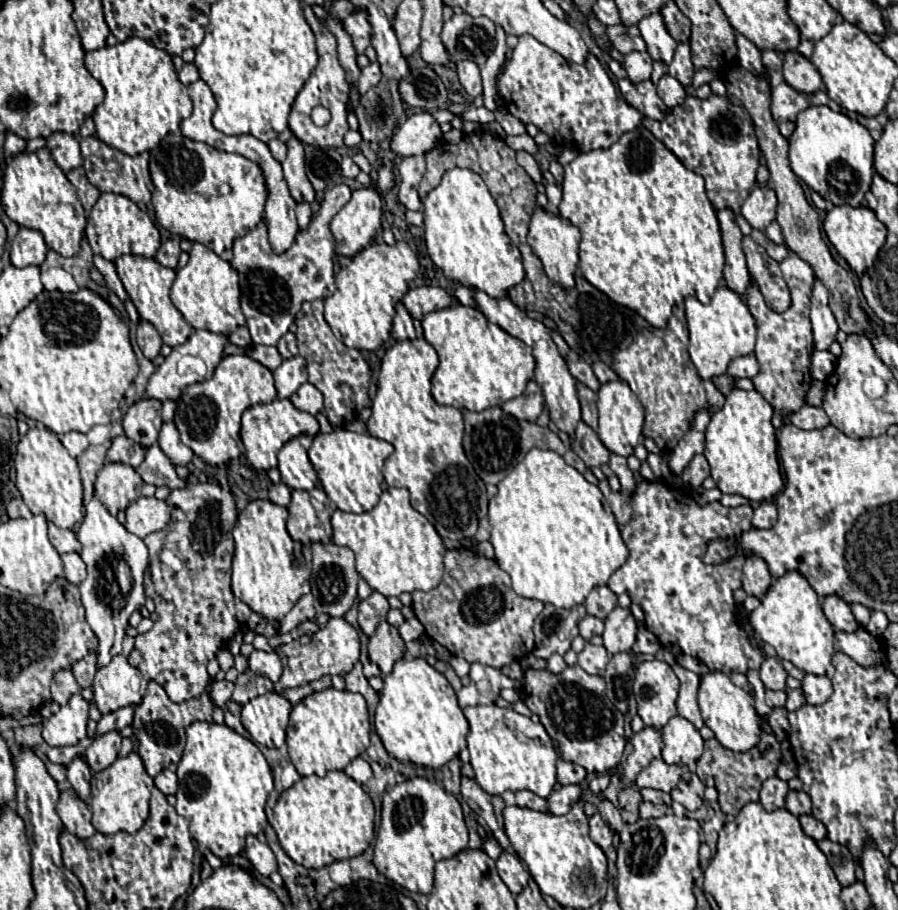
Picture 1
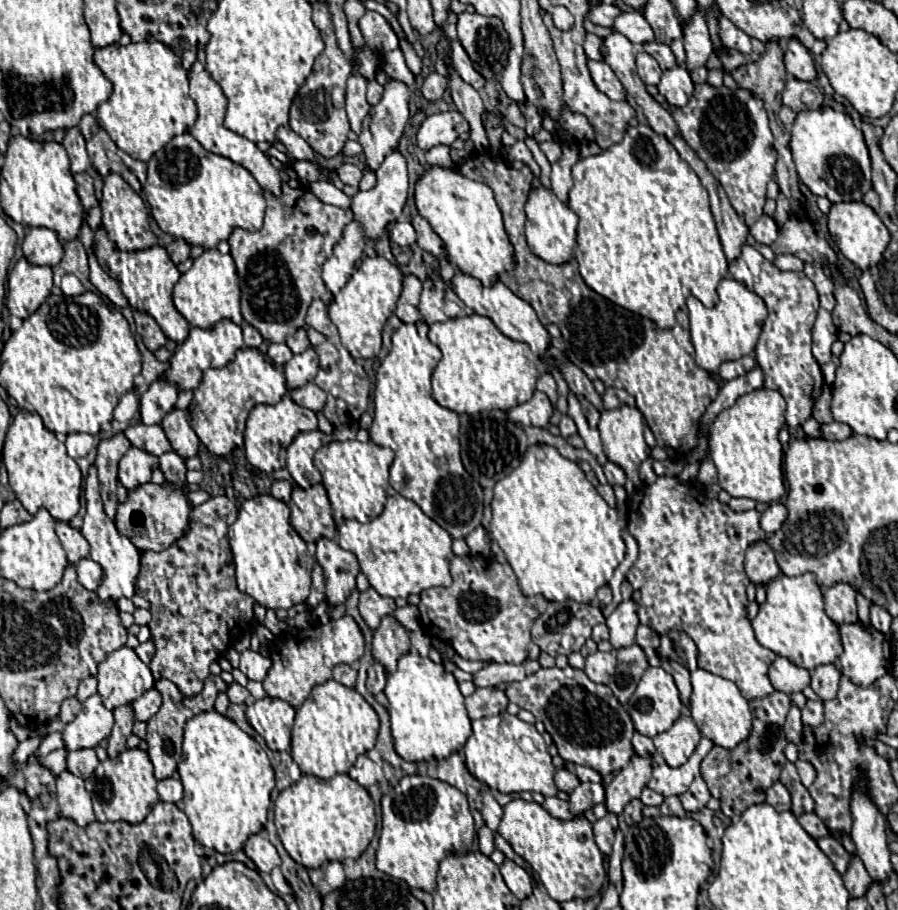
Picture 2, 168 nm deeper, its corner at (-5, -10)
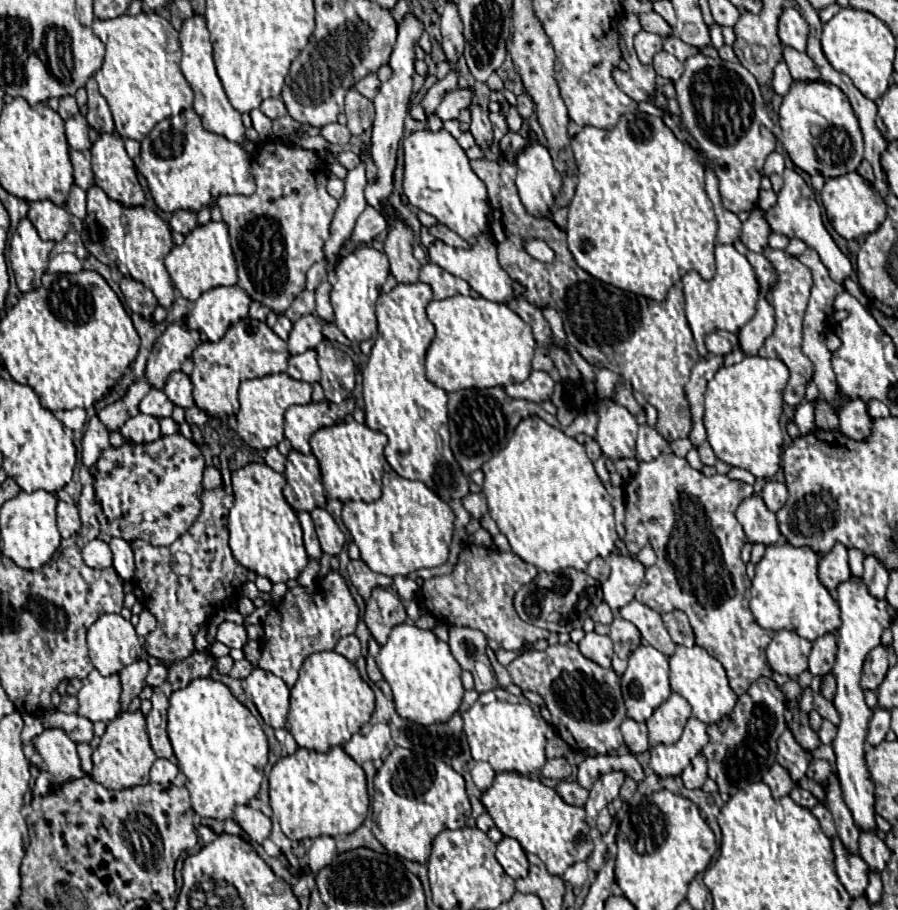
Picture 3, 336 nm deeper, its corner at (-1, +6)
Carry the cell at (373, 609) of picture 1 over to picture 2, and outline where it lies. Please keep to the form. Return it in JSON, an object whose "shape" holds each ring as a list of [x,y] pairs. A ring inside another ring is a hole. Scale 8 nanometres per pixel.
{"shape":[[[368,588],[366,592],[360,592],[360,616],[364,618],[364,622],[370,626],[370,630],[376,630],[380,626],[380,620],[388,614],[394,614],[396,604],[392,598],[380,596],[374,588]]]}

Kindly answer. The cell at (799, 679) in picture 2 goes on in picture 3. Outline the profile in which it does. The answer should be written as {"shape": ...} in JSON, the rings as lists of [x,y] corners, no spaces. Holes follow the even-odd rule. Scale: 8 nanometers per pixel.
{"shape":[[[778,630],[772,636],[772,642],[766,648],[768,664],[774,672],[796,678],[804,670],[808,670],[808,654],[812,642],[800,638],[796,632]]]}

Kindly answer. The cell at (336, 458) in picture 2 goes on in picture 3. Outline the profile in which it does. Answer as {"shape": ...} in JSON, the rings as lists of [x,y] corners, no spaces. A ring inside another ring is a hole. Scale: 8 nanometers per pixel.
{"shape":[[[340,422],[328,428],[320,428],[310,438],[311,452],[320,462],[322,484],[330,498],[340,502],[364,500],[374,502],[382,496],[382,474],[384,474],[384,446],[386,436],[382,432],[370,430],[366,424]]]}

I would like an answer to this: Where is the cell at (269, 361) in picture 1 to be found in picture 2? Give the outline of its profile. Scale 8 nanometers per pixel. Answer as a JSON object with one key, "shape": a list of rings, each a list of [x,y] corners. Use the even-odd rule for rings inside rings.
{"shape":[[[270,344],[268,346],[268,356],[270,356],[270,360],[274,364],[284,366],[292,358],[292,352],[290,352],[290,348],[286,344]]]}

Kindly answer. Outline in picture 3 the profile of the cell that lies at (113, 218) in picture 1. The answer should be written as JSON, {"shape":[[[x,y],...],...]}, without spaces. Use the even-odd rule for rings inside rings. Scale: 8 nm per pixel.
{"shape":[[[102,132],[92,144],[92,170],[96,184],[116,202],[124,206],[142,206],[144,192],[132,158],[124,150],[120,134]]]}

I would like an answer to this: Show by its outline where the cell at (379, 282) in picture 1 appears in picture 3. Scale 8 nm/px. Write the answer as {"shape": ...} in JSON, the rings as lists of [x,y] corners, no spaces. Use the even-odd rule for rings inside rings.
{"shape":[[[362,246],[350,256],[342,258],[336,266],[336,282],[332,284],[330,300],[334,308],[334,322],[344,332],[350,342],[364,342],[377,335],[377,320],[374,310],[382,284],[390,272],[390,262],[384,252],[374,250],[372,246]]]}

